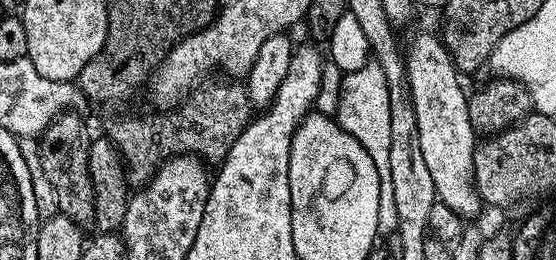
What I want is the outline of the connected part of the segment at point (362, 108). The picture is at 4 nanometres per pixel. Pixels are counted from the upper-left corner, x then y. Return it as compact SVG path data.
M369 62L361 71L351 72L342 77L342 88L337 111L337 123L365 150L377 170L379 197L377 198L377 226L380 233L397 233L398 218L396 203L393 200L393 183L389 172L389 106L390 94L382 70L374 62Z

